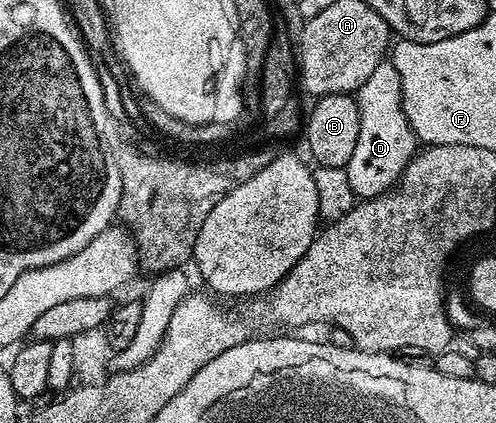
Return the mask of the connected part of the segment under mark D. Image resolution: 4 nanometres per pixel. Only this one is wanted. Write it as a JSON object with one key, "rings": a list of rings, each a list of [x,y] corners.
{"rings":[[[392,61],[381,62],[355,97],[359,108],[359,137],[344,169],[356,197],[368,200],[388,193],[397,184],[419,143],[402,108],[402,80]]]}

